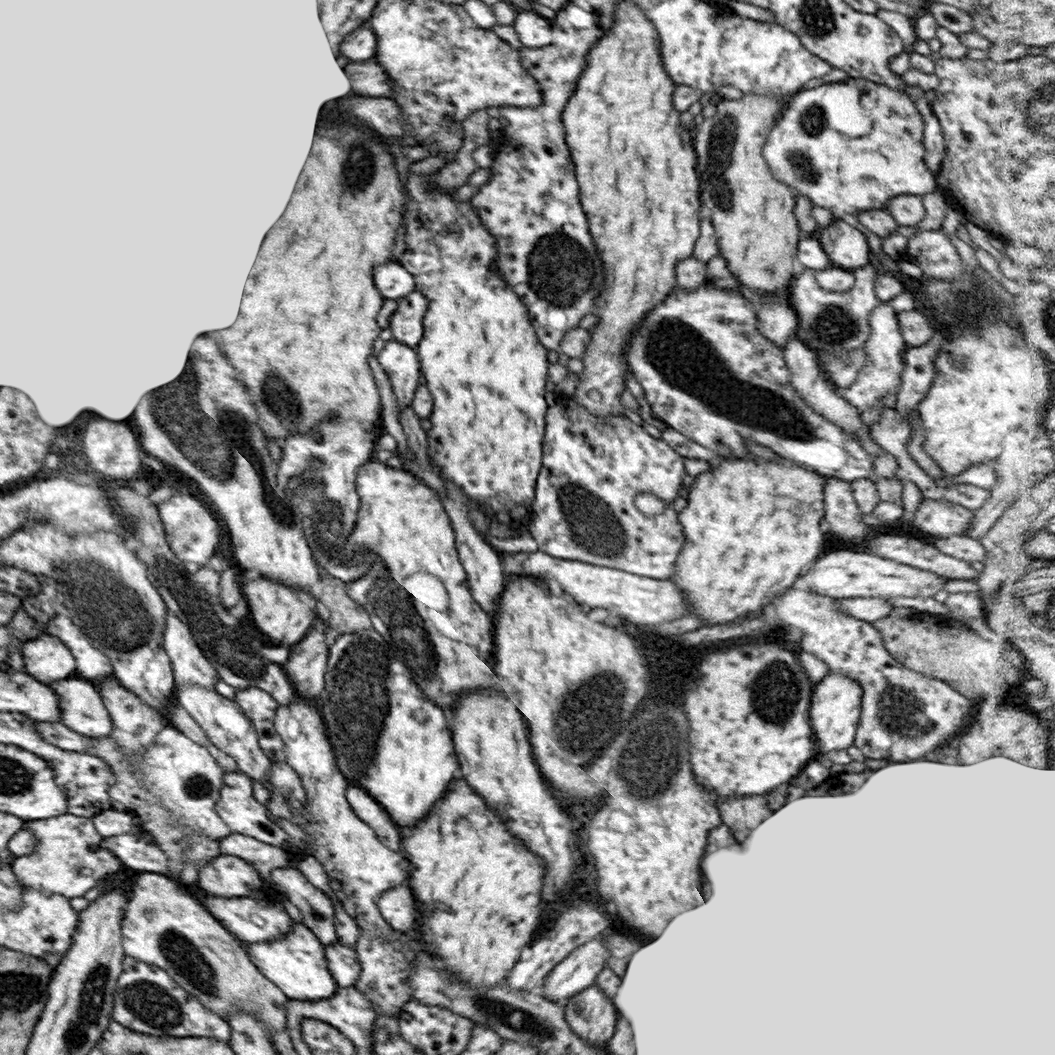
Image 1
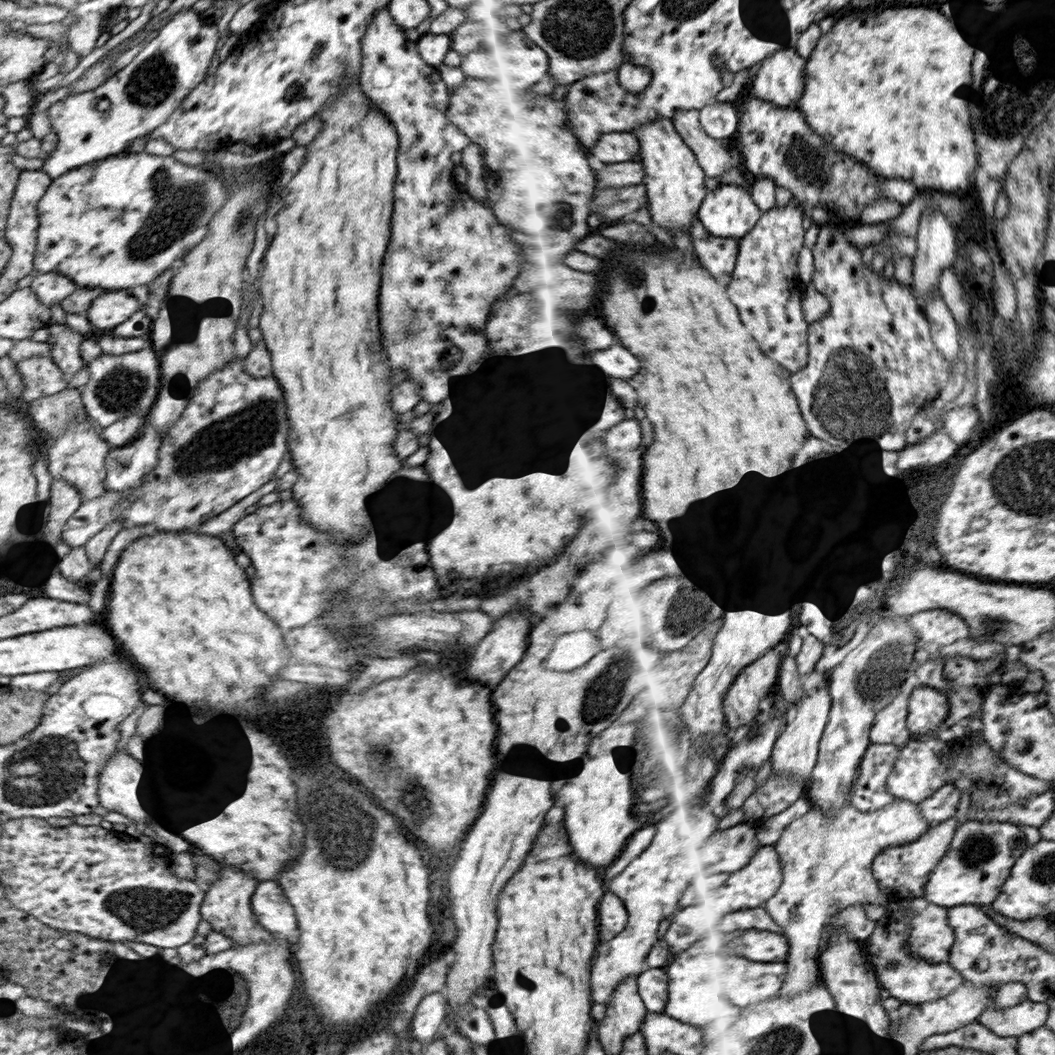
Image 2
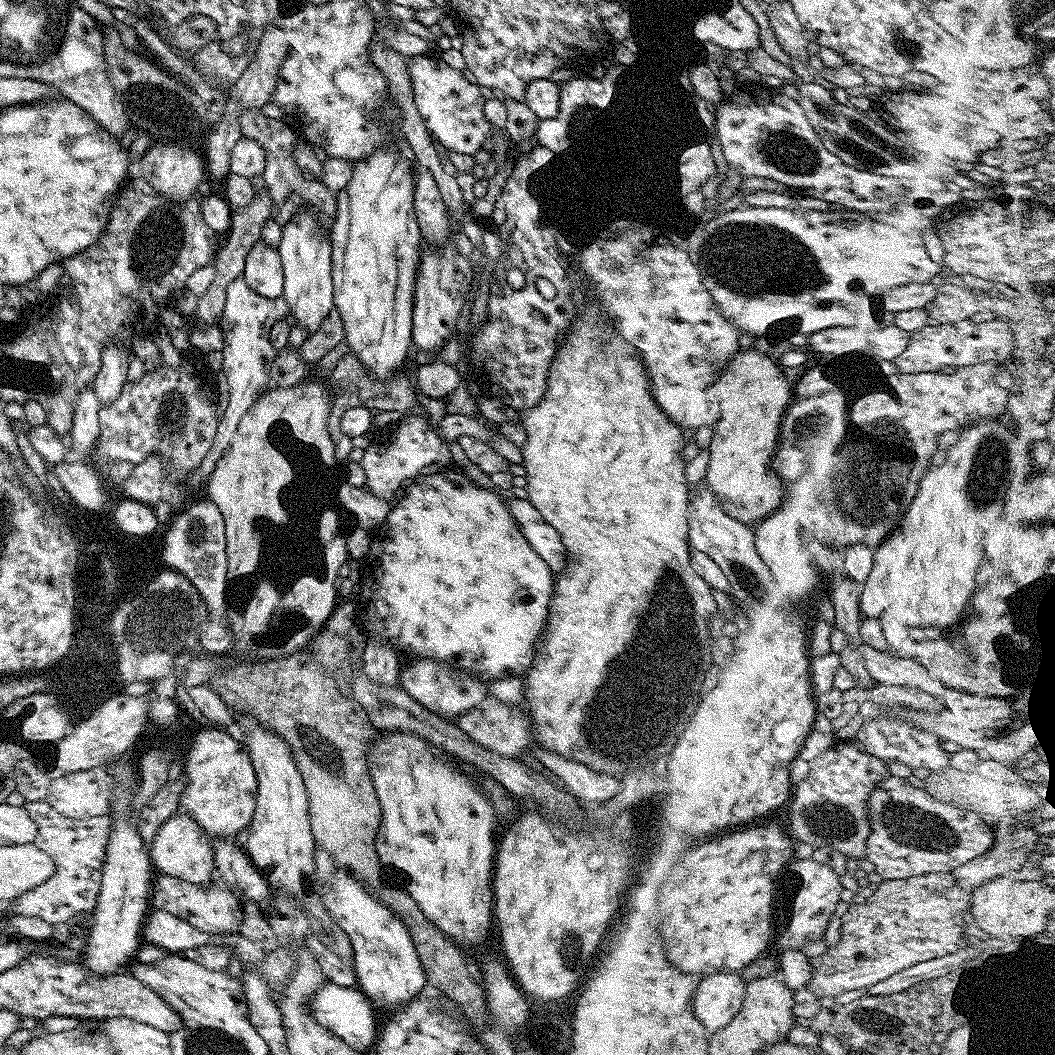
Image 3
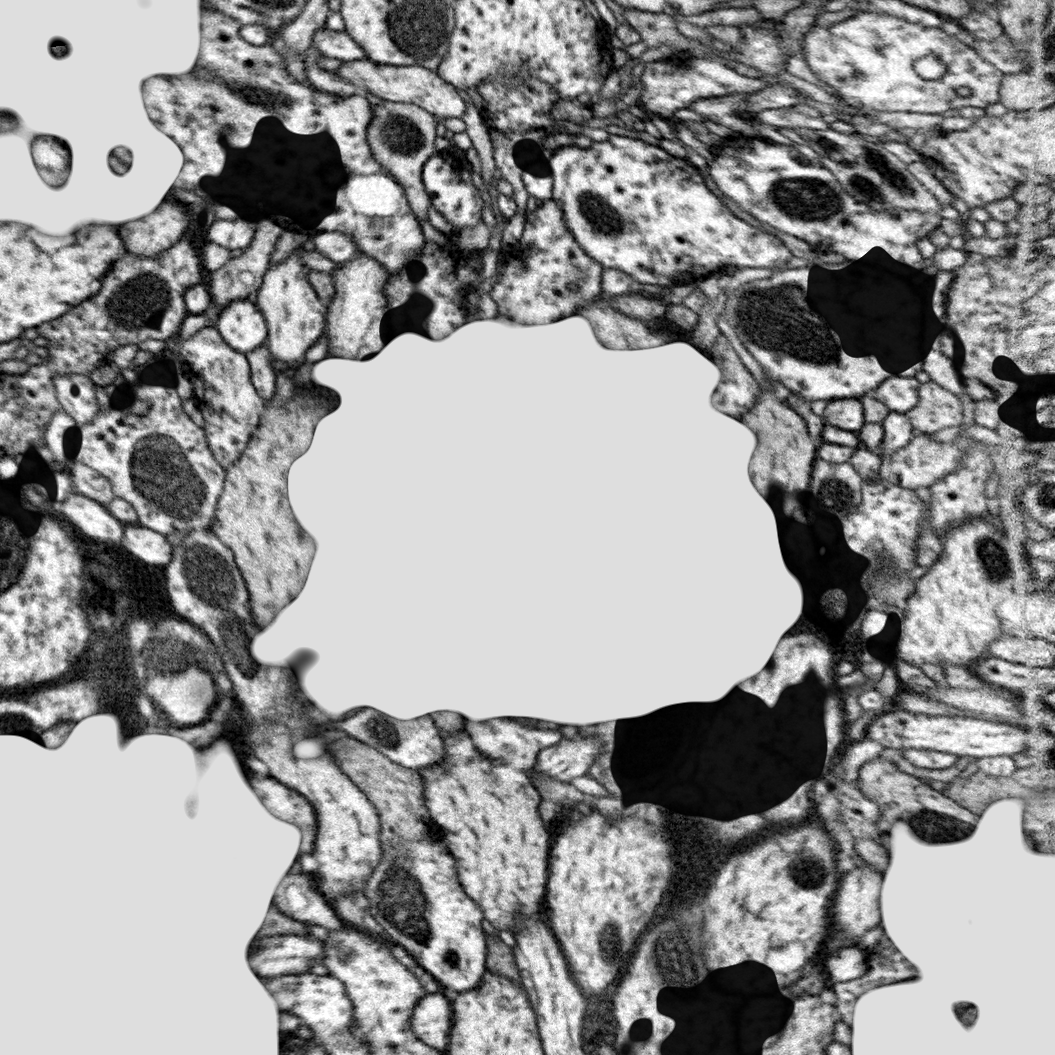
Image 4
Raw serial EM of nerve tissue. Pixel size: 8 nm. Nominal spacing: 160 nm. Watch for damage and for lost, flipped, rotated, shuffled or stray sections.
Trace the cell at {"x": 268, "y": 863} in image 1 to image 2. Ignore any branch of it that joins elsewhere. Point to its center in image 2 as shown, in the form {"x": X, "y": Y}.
{"x": 758, "y": 919}

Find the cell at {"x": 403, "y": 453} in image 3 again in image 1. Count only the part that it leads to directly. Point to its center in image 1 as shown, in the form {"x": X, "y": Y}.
{"x": 407, "y": 326}

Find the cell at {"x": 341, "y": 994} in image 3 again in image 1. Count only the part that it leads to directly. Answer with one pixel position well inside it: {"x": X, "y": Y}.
{"x": 399, "y": 907}

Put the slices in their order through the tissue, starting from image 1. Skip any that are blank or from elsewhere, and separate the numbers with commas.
1, 2, 4, 3

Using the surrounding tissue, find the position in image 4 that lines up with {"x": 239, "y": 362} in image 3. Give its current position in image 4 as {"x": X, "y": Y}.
{"x": 222, "y": 416}

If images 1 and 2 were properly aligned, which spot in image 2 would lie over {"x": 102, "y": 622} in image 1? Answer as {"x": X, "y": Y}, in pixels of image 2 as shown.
{"x": 887, "y": 682}

